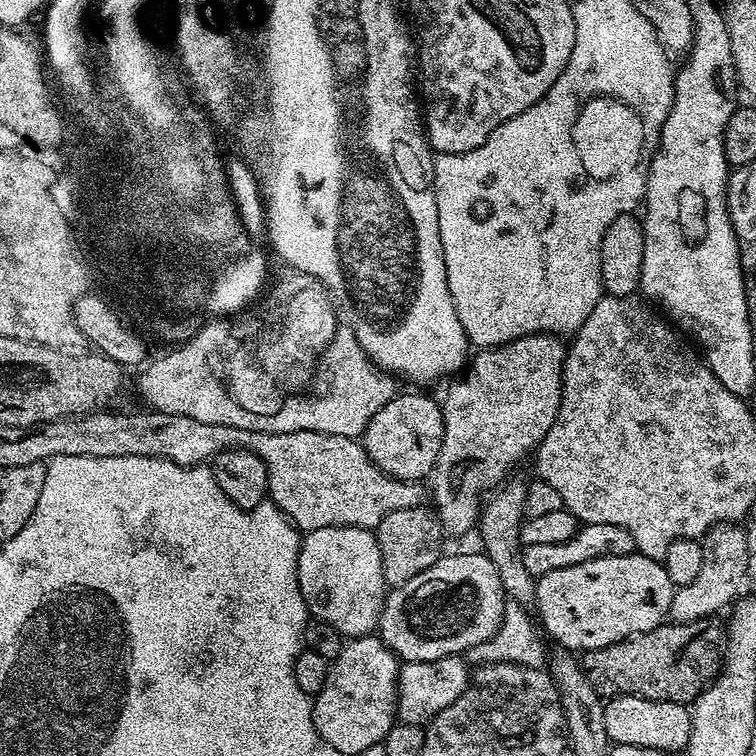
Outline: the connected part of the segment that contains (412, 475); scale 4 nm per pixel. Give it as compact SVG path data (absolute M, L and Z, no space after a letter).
M412 390L416 392L401 391L366 426L362 437L362 443L366 454L373 460L376 465L386 474L390 474L399 480L411 480L420 482L431 477L432 468L438 462L438 450L442 450L442 434L444 433L444 410L439 403L436 404L428 396L423 396L423 391Z

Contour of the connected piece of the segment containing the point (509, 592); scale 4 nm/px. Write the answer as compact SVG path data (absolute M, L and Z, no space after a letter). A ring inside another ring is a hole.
M511 480L501 483L483 501L478 521L478 533L480 532L480 540L484 543L482 545L484 555L490 558L490 562L494 562L498 570L505 597L513 604L532 610L536 606L537 577L532 576L530 570L526 570L526 566L522 563L520 542L520 525L525 519L524 493L526 488L523 483L520 485L518 481Z

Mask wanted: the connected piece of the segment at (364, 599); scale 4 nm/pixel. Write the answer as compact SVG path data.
M326 526L322 530L303 533L296 573L302 598L315 619L334 626L334 630L338 630L345 638L366 636L377 631L386 585L382 574L382 554L378 550L375 531L354 526Z

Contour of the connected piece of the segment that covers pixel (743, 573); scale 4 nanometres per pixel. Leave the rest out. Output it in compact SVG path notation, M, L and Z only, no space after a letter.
M739 523L716 524L702 537L702 570L694 582L676 588L672 594L668 620L673 624L689 624L695 620L715 617L741 595L740 587L746 584L748 574L748 534Z

